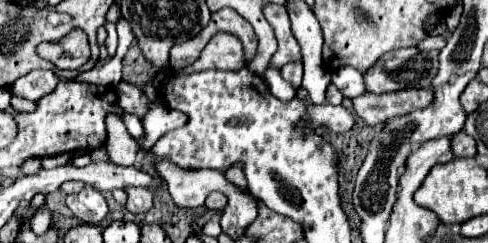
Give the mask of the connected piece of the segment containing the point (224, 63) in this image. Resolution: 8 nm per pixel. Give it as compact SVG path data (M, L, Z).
M218 32L202 50L200 58L196 60L194 66L174 70L176 74L190 74L198 70L240 70L244 66L242 60L242 42L226 32Z

